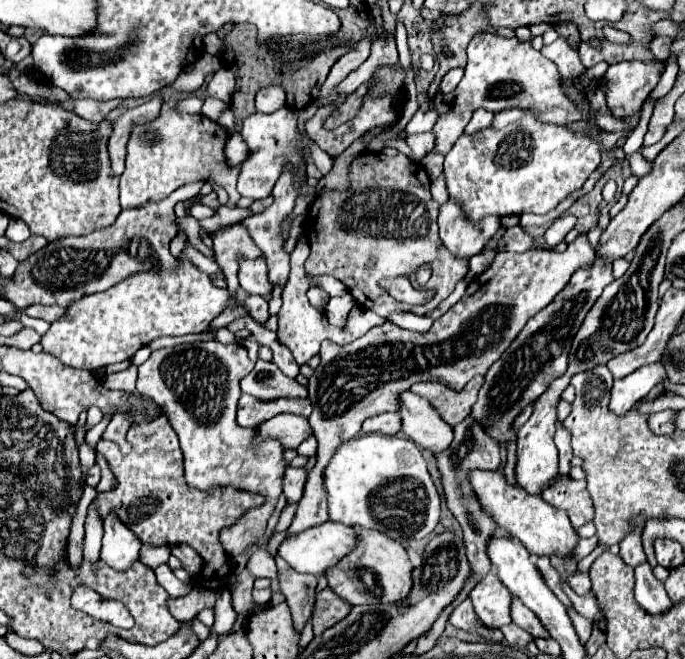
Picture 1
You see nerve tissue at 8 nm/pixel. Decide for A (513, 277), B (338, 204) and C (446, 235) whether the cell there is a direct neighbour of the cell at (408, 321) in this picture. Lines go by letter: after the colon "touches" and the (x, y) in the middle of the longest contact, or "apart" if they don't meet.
A: touches (423, 332)
B: touches (406, 311)
C: apart

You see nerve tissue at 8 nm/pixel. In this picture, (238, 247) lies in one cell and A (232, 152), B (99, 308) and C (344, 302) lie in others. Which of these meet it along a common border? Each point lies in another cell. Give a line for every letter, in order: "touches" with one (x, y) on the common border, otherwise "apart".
A: apart
B: touches (228, 297)
C: apart

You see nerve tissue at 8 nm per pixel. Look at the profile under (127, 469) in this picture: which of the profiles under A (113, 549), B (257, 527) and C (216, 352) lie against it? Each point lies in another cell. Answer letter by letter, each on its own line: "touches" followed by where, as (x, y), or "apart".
A: touches (124, 525)
B: touches (233, 524)
C: touches (222, 487)

